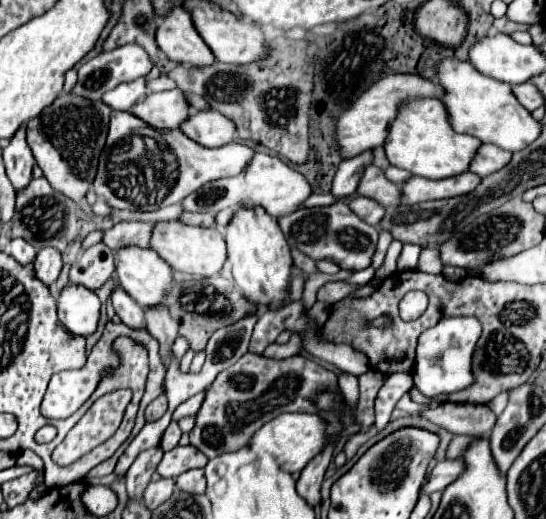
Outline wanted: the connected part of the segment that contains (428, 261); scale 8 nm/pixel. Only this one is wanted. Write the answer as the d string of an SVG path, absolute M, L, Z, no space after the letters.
M425 247L421 251L421 257L419 257L419 265L417 265L417 271L423 271L423 273L431 273L431 275L441 275L441 261L439 261L439 253L433 249L433 247Z

